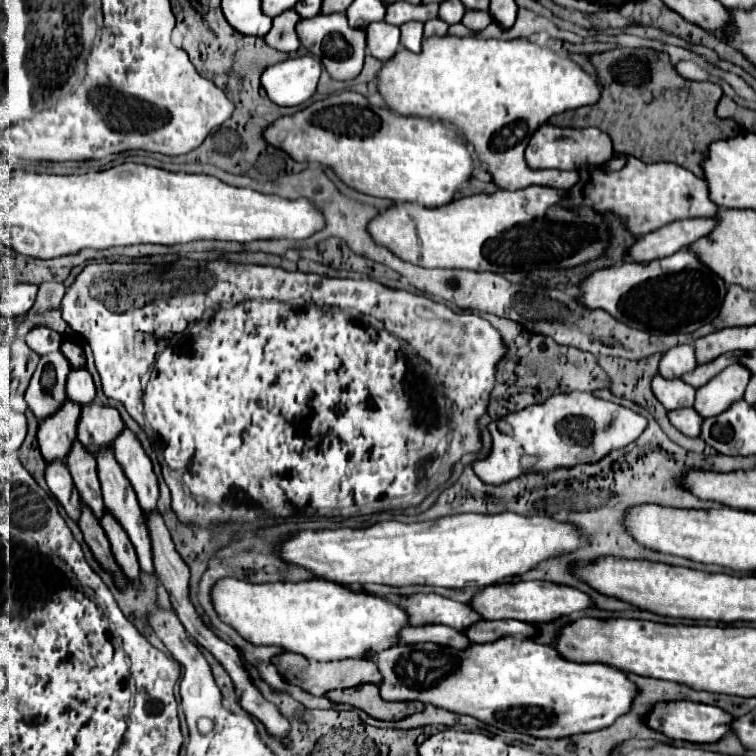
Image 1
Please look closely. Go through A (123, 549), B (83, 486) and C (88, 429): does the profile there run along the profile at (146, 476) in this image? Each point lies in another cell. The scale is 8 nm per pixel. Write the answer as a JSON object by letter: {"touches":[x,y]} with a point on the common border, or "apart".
{"A":"apart","B":"apart","C":{"touches":[115,437]}}

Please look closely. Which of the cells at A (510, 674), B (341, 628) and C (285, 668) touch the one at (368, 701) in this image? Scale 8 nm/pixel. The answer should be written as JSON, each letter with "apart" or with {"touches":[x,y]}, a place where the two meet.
{"A":{"touches":[397,700]},"B":"apart","C":{"touches":[350,687]}}

